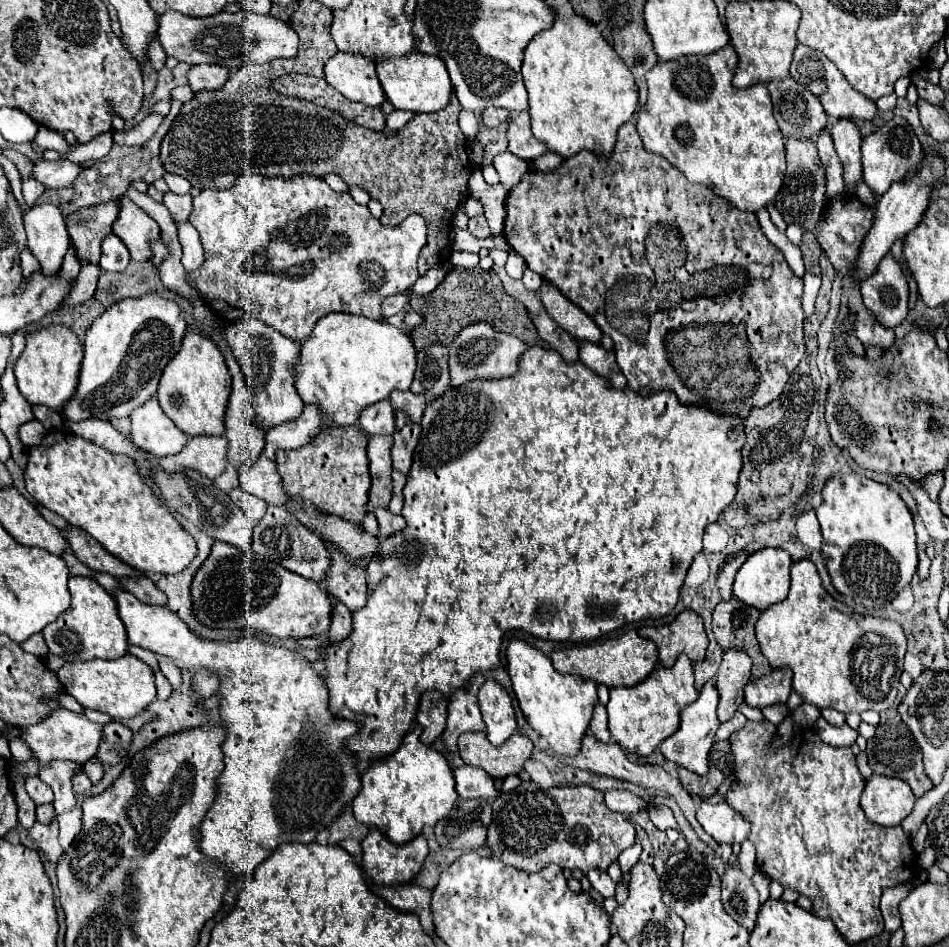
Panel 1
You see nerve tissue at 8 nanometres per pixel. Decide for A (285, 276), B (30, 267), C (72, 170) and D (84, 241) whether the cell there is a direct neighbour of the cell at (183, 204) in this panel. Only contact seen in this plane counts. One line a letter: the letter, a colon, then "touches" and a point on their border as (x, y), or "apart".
A: touches (192, 210)
B: apart
C: apart
D: apart

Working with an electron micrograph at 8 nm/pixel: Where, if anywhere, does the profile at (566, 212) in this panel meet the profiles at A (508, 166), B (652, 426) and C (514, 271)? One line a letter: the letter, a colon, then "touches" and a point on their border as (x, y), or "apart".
A: touches (520, 180)
B: touches (697, 406)
C: touches (521, 256)

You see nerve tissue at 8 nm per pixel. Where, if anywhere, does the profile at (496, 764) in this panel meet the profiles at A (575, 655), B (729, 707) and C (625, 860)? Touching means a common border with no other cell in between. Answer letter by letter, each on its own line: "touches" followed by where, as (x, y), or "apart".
A: apart
B: apart
C: apart

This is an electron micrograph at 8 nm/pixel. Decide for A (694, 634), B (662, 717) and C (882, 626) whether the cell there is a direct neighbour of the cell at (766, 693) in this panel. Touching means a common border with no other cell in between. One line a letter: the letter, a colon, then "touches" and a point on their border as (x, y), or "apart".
A: apart
B: apart
C: touches (790, 671)

